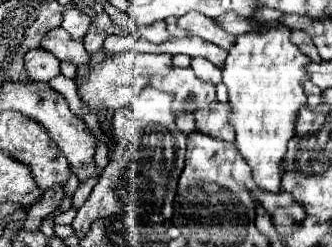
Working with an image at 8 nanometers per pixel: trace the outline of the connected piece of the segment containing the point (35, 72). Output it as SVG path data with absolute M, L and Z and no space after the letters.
M32 49L24 55L24 69L32 81L50 81L52 77L60 75L58 65L60 61L42 49Z

